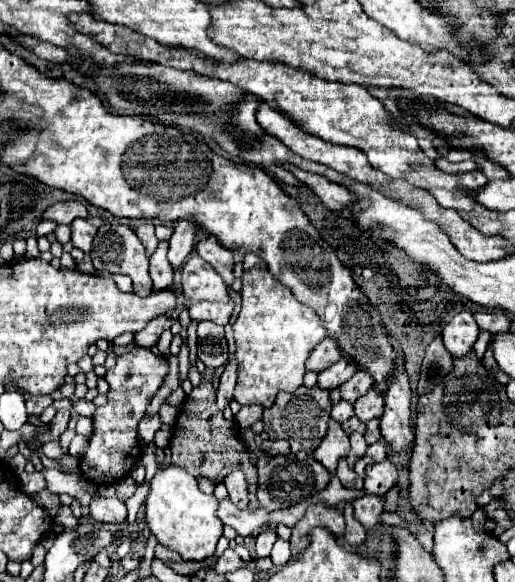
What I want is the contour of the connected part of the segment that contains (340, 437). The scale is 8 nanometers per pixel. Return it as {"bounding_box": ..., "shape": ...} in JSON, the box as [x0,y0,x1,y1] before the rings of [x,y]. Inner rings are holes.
{"bounding_box":[314,421,350,471],"shape":[[[330,421],[328,431],[318,449],[314,449],[314,459],[318,459],[328,471],[334,471],[340,457],[348,457],[350,441],[348,435],[342,431],[338,421]]]}

